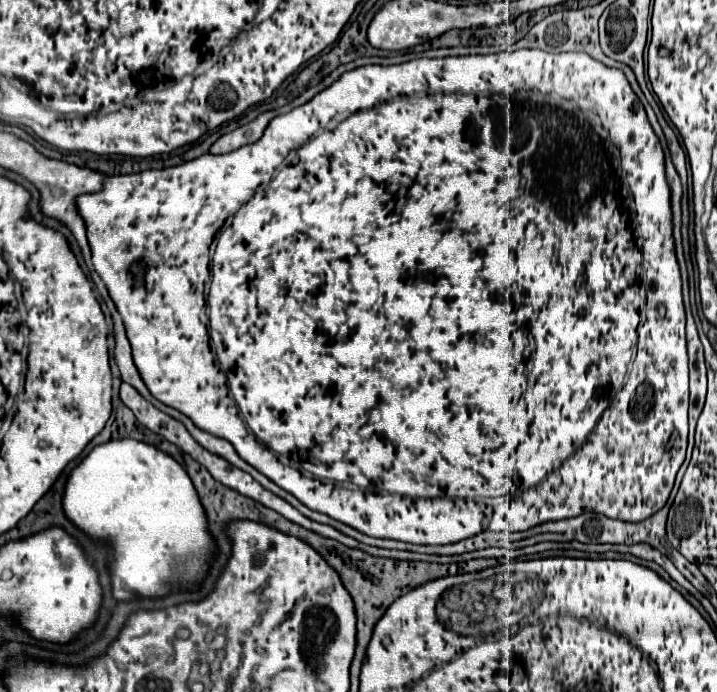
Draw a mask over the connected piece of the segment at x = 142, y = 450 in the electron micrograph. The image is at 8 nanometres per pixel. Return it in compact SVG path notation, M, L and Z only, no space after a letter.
M124 438L96 446L70 472L64 486L62 508L66 518L76 528L80 528L92 542L98 542L108 550L108 574L112 596L116 600L128 600L134 594L162 596L178 584L192 586L208 568L208 558L212 556L212 538L206 530L204 508L192 480L180 462L152 444Z

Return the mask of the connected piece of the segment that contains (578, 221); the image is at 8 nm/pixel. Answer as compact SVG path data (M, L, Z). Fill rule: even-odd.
M508 50L508 52L500 52L500 53L495 53L495 54L486 54L486 55L466 55L466 56L450 56L450 58L434 58L434 60L432 60L432 58L420 58L420 60L410 60L410 62L404 62L404 64L396 64L396 66L360 66L360 68L354 68L354 70L350 70L350 72L344 72L344 74L342 74L342 76L340 76L340 78L338 78L338 80L336 80L336 82L334 82L334 84L332 84L332 86L328 86L328 88L326 88L326 90L322 90L322 92L318 92L318 94L316 94L316 96L314 96L314 98L312 98L312 100L310 100L310 102L306 102L306 104L302 104L302 106L298 106L298 108L294 108L294 110L290 110L290 112L288 112L288 114L282 114L282 116L276 116L276 118L274 118L274 120L272 120L272 122L270 122L270 124L268 124L268 128L266 128L266 132L264 132L264 136L262 136L262 138L260 138L260 140L258 140L258 142L254 142L254 144L248 144L248 146L244 146L244 148L238 148L238 150L236 150L236 152L230 152L230 154L218 154L218 156L212 156L212 154L204 154L204 156L200 156L200 158L196 158L196 160L190 160L190 162L184 162L184 164L180 164L180 166L172 166L172 168L164 168L164 170L146 170L146 172L138 172L138 174L124 174L124 176L108 176L108 178L106 178L106 180L104 180L104 188L102 188L102 190L100 190L100 192L92 192L92 194L82 194L82 196L78 196L78 198L76 198L76 208L78 208L78 214L80 214L80 216L82 216L82 220L84 220L84 224L86 224L86 236L88 236L88 244L90 244L90 250L92 250L92 262L94 262L94 266L96 266L96 272L98 272L98 274L100 274L100 278L102 278L102 280L104 280L104 284L106 284L106 288L108 288L108 292L110 292L110 298L112 298L112 300L114 300L114 304L116 304L116 308L118 308L118 312L120 312L120 316L122 316L122 320L124 320L124 328L126 328L126 336L128 336L128 340L130 340L130 346L132 346L132 358L134 358L134 364L136 364L136 368L138 368L138 372L140 372L140 376L142 376L142 380L144 380L144 384L146 384L146 386L148 386L148 390L150 390L150 392L152 392L152 396L154 396L154 398L158 398L158 400L160 400L160 402L162 402L162 404L166 404L166 406L172 406L172 408L176 408L176 410L178 410L178 412L182 412L182 414L184 414L184 416L188 416L188 418L190 418L190 420L192 420L192 422L194 422L194 424L196 424L196 426L198 426L198 428L202 428L202 430L206 430L206 432L210 432L210 434L214 434L214 436L218 436L218 438L224 438L224 440L228 440L228 442L230 442L230 444L232 444L232 446L234 446L234 448L236 448L236 452L238 452L238 454L240 454L240 456L242 456L242 458L244 458L244 460L246 460L246 462L248 462L248 464L252 464L252 466L254 466L254 468L256 468L256 470L260 470L260 472L262 472L262 474L264 474L264 476L268 476L268 478L270 478L270 480L272 480L272 482L276 482L276 484L278 484L278 486L280 486L280 488L284 488L284 490L286 490L286 492L290 492L290 494L294 494L294 496L296 496L296 498L298 498L298 500L300 500L300 502L302 502L302 504L306 504L306 506L308 506L308 508L310 508L310 510L318 510L318 512L322 512L322 514L328 514L328 516L332 516L332 518L336 518L336 520L340 520L340 522L344 522L344 524L348 524L348 526L352 526L352 528L356 528L356 530L360 530L360 532L364 532L364 534L368 534L368 536L374 536L374 538L392 538L392 540L402 540L402 542L410 542L410 544L454 544L454 542L460 542L460 540L466 540L466 538L470 538L470 536L476 536L476 534L480 534L480 532L484 532L484 530L494 530L494 532L520 532L520 530L528 530L528 528L532 528L532 526L536 526L536 524L542 524L542 522L548 522L548 520L564 520L564 518L572 518L572 516L578 516L578 514L580 514L580 510L582 510L582 512L598 512L598 514L604 514L604 516L608 516L608 518L618 518L618 520L624 520L624 522L642 522L642 520L646 520L646 518L648 518L648 516L652 516L652 514L656 514L656 512L658 512L658 510L660 510L660 508L662 508L662 506L664 506L664 504L666 504L666 500L668 500L668 496L670 496L670 492L672 492L672 486L674 486L674 480L676 480L676 474L678 474L678 470L680 470L680 466L682 466L682 462L684 462L684 456L686 456L686 444L688 444L688 431L689 431L689 422L688 422L688 408L689 408L689 367L688 367L688 356L686 356L686 336L684 336L684 324L686 324L686 316L684 316L684 304L682 304L682 288L680 288L680 282L678 282L678 284L676 284L676 282L666 282L666 284L670 284L670 286L660 286L660 284L658 284L658 282L648 282L648 278L650 278L650 276L648 276L648 274L646 274L646 272L644 272L644 268L678 268L678 262L676 262L676 254L674 254L674 238L672 238L672 212L670 212L670 188L668 188L668 184L666 184L666 176L664 176L664 152L662 152L662 150L656 150L656 146L658 146L658 148L660 148L660 142L658 142L658 138L656 138L656 136L654 136L654 134L652 134L652 130L650 130L650 128L652 128L652 126L650 126L650 122L648 122L648 118L646 118L646 112L644 112L644 108L642 108L642 104L640 104L640 102L638 102L638 98L636 98L636 96L634 96L634 92L632 92L632 88L630 88L630 84L628 84L628 80L626 80L626 76L624 76L624 74L622 74L622 72L620 72L620 70L616 70L616 68L608 68L608 66L604 66L604 64L600 64L600 62L596 62L596 60L592 60L592 58L590 58L590 56L588 56L588 54L584 54L584 52L563 52L563 53L559 53L559 54L550 54L550 52L544 52L544 50ZM560 156L564 156L564 158L572 158L572 156L578 156L578 164L586 164L586 166L582 166L582 170L580 170L580 172L582 172L582 176L580 176L580 178L594 178L594 182L586 182L586 180L584 180L584 182L576 182L576 178L578 178L578 176L576 176L576 170L578 170L578 168L576 168L576 166L578 166L578 164L570 164L570 162L572 162L572 160L564 160L564 158L560 158ZM228 216L234 216L234 218L232 218L232 224L230 224L230 226L228 226L228 228L226 228L226 230L224 230L224 232L222 232L222 236L220 236L220 238L218 238L218 244L216 244L216 252L214 252L214 258L212 258L212 282L210 282L210 290L208 290L208 306L210 306L210 308L208 308L208 314L206 314L206 296L204 296L204 286L206 286L206 282L208 282L208 280L210 280L210 273L211 273L211 272L210 272L210 258L208 258L208 256L210 256L210 244L212 244L212 240L214 240L214 234L216 234L216 232L218 232L218 230L220 230L220 226L222 226L222 224L224 224L224 222L226 222L226 218L228 218ZM634 216L636 216L636 222L638 222L638 228L636 228L636 234L638 234L638 240L636 240L636 242L634 242L634 234L632 234L632 220L634 220ZM636 248L638 248L638 252L640 252L640 258L642 258L642 268L640 268L640 272L638 272L638 266L640 266L640 264L638 264L638 262L636 262ZM210 340L212 340L212 346L214 346L214 350L216 350L216 356L218 356L218 358L222 358L222 360L226 360L226 358L240 358L240 364L238 364L238 372L222 372L222 370L220 370L220 368L218 368L218 366L216 366L216 360L214 360L214 356L212 356L212 350L210 350ZM626 372L628 372L628 378L636 378L636 382L634 382L634 380L632 380L632 382L630 382L630 388L628 388L628 386L626 386L626 388L624 388L624 378L626 378ZM618 392L620 392L620 396L618 396L618 404L616 404L616 418L612 418L612 420L600 420L600 418L602 418L602 412L604 412L604 410L606 410L606 408L610 408L610 406L612 406L612 404L614 404L614 400L616 400L616 394L618 394ZM632 394L636 394L636 428L634 428L634 424L622 424L622 422L628 422L628 398L630 398L630 402L632 402L632 398L634 398L634 396L632 396Z

